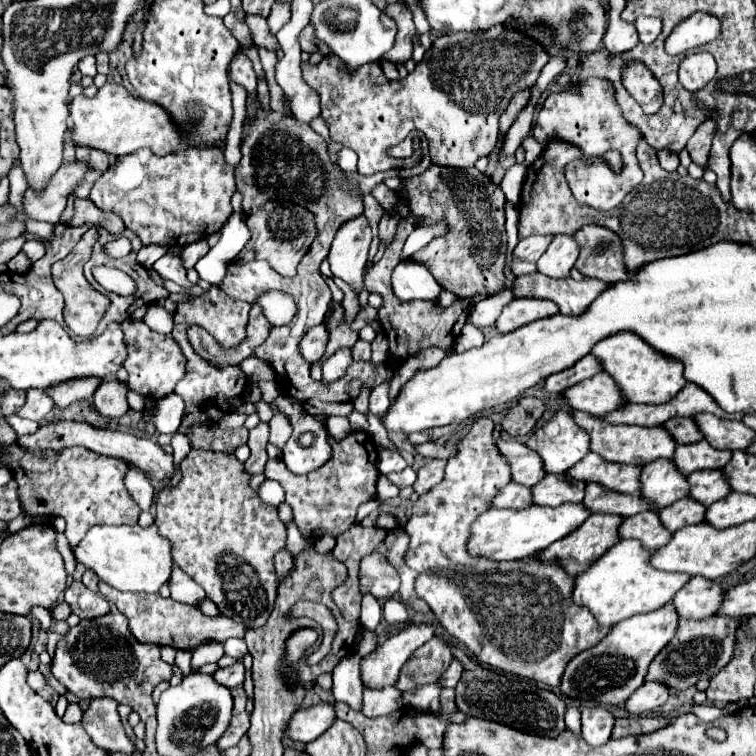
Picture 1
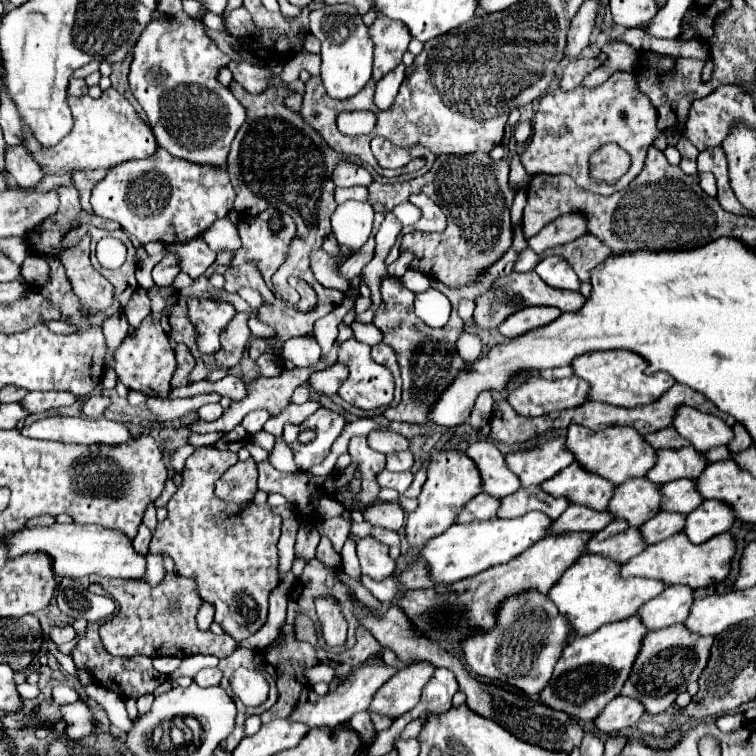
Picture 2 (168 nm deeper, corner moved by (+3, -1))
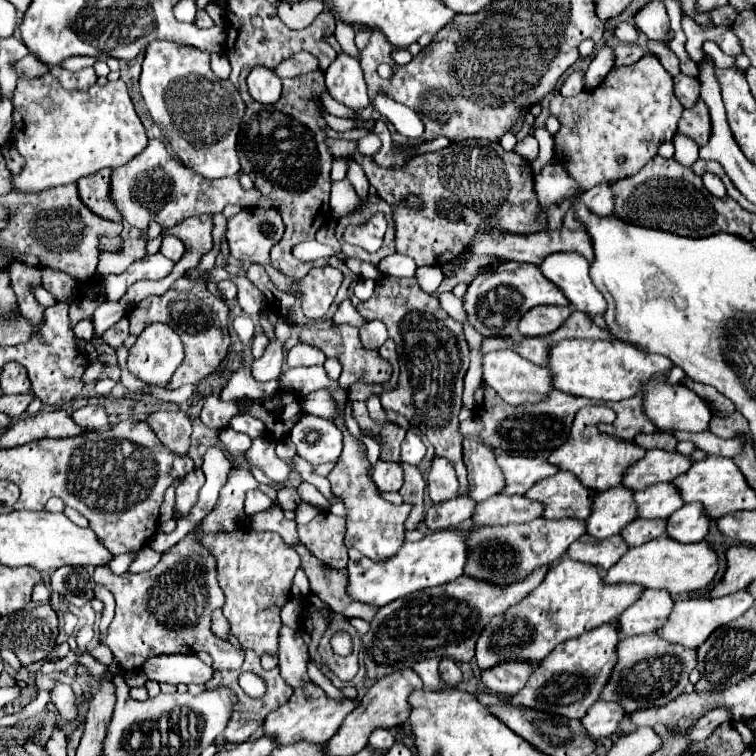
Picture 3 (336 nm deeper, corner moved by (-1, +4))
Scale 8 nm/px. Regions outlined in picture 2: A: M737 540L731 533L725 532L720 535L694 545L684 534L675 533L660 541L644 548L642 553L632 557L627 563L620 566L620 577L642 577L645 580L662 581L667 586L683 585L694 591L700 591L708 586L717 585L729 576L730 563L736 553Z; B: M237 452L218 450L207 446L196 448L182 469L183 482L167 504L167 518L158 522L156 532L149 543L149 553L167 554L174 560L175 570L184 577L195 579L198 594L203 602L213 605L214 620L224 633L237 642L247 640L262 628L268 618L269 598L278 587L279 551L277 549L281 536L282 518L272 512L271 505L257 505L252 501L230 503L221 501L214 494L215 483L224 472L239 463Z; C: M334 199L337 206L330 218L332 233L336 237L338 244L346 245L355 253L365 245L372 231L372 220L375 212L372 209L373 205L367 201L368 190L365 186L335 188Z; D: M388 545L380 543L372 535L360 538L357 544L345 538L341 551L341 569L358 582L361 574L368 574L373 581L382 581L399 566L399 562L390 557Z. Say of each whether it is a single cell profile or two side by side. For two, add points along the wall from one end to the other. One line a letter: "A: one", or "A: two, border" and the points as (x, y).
A: one
B: one
C: two, border (366, 200), (348, 199), (337, 204)
D: two, border (356, 544), (355, 552), (361, 573)

